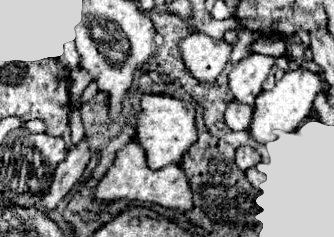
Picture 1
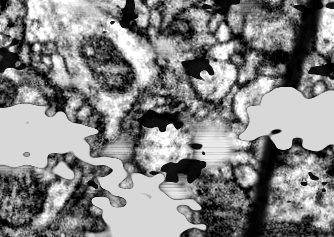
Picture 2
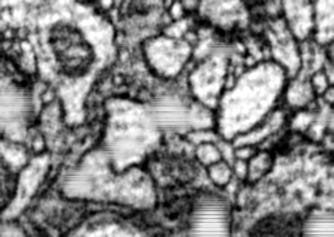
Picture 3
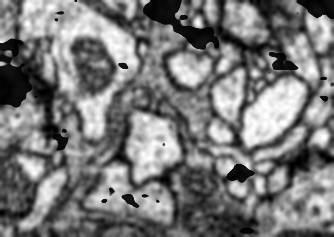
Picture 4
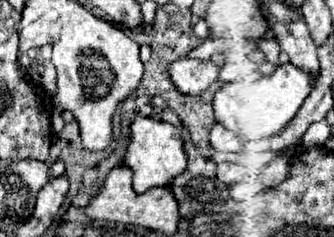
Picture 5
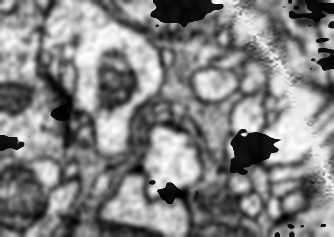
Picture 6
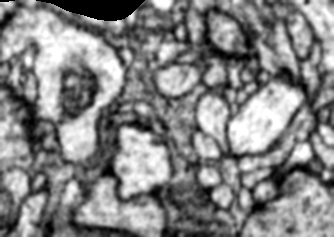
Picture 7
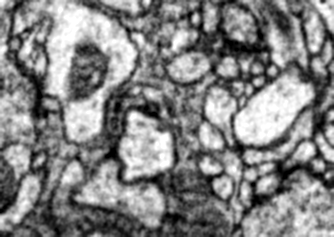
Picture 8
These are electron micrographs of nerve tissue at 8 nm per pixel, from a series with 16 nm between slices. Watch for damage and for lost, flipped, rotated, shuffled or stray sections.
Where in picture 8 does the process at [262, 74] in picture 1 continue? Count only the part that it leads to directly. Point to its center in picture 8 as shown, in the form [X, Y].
[220, 105]

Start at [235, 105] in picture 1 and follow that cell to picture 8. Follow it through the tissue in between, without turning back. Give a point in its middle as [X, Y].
[211, 139]

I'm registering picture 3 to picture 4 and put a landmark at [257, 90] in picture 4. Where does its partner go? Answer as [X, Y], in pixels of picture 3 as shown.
[237, 75]

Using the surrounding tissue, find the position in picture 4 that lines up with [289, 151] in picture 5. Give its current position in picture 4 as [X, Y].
[291, 158]

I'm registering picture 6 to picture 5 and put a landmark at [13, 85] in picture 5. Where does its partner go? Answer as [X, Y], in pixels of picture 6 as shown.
[33, 82]

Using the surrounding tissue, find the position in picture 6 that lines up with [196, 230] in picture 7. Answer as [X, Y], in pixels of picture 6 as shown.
[223, 235]

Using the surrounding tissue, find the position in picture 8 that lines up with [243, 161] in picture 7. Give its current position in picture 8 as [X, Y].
[246, 154]

